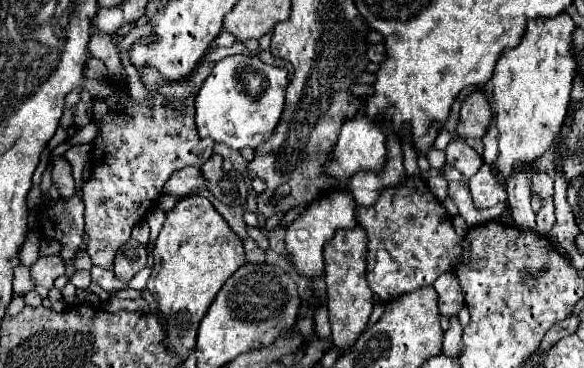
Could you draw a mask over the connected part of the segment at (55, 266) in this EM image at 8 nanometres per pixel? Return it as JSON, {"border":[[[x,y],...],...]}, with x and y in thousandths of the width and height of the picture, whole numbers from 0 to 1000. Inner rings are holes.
{"border":[[[68,696],[55,723],[51,723],[51,745],[55,745],[55,766],[62,777],[75,777],[75,783],[89,783],[92,761],[110,745],[110,717],[103,696]]]}

